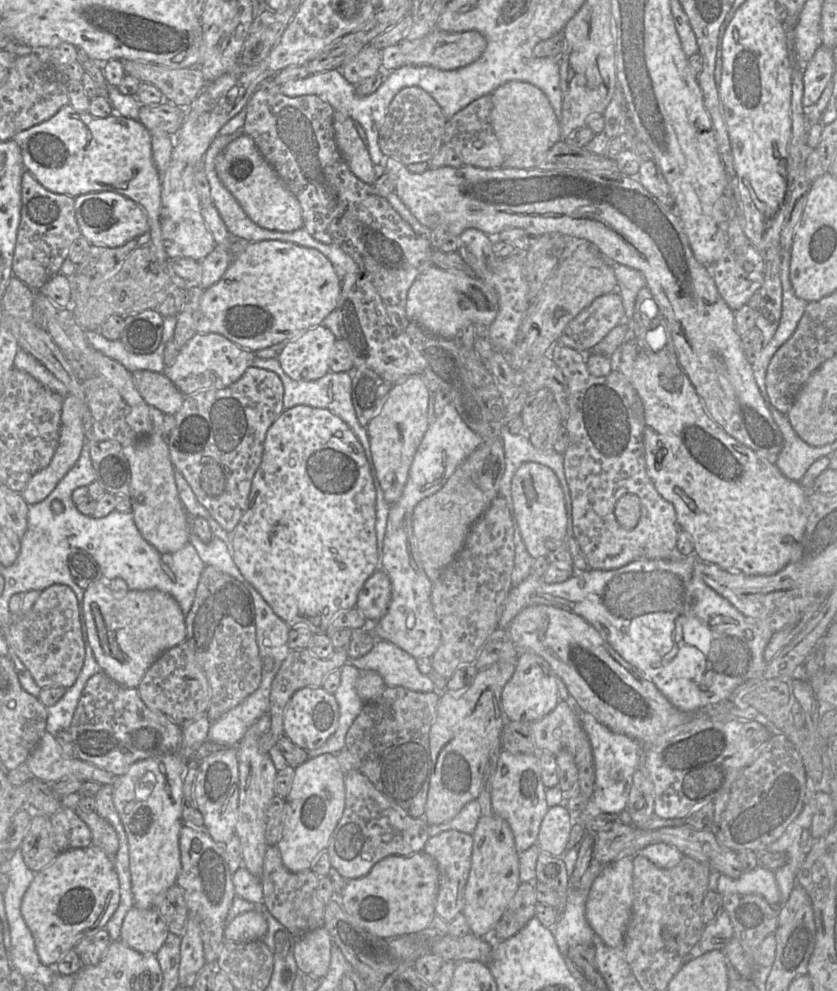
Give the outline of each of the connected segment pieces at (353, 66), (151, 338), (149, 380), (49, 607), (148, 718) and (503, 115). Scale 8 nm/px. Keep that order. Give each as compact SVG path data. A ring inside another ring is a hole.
M369 44L340 70L343 77L356 86L382 70L382 51Z
M145 310L125 318L120 336L126 349L135 354L154 352L162 340L164 317L157 311Z
M139 370L132 376L136 389L148 406L173 416L181 409L185 396L163 373Z
M54 584L43 590L32 608L23 616L12 615L12 621L3 629L9 650L25 665L37 685L48 687L71 687L79 676L85 659L78 599L73 590L62 584Z
M103 672L87 681L69 727L75 756L115 776L121 776L140 760L179 753L181 726L166 715L148 708L137 688L119 685Z
M510 81L491 93L491 122L504 156L503 167L532 169L547 151L562 139L559 119L547 96L538 87Z

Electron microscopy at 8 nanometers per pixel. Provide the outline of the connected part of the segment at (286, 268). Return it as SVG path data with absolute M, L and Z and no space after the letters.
M212 204L201 208L201 215L218 246L227 247L231 263L221 279L204 290L200 300L197 333L221 334L239 347L257 352L281 342L289 342L307 330L322 324L337 308L342 280L328 258L317 249L292 242L264 240L248 242L230 235L218 210Z

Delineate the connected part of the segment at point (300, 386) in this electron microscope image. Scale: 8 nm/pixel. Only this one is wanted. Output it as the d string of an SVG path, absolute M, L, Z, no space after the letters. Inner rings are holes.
M255 357L252 362L252 367L265 369L274 372L279 376L283 383L284 395L283 395L283 407L284 409L290 409L297 405L306 405L314 408L327 409L339 418L341 418L353 431L355 436L361 443L367 462L370 467L370 473L373 479L377 479L376 470L373 464L369 436L366 427L360 425L353 404L352 404L352 373L340 372L334 373L329 371L322 378L315 381L295 381L292 380L281 368L278 359L261 359Z

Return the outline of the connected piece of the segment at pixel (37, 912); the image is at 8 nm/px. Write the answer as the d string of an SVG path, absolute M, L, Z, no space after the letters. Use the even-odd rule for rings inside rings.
M90 845L59 853L56 859L35 876L21 902L21 915L29 928L42 964L54 967L76 944L105 928L120 902L120 884L113 862L100 848Z

